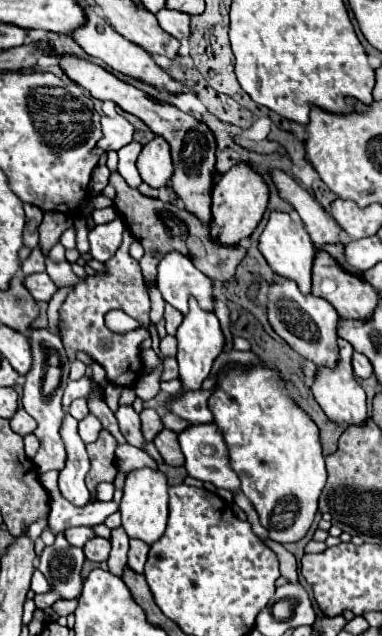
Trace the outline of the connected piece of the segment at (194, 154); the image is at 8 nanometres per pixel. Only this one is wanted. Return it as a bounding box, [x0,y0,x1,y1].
[61,54,217,226]

